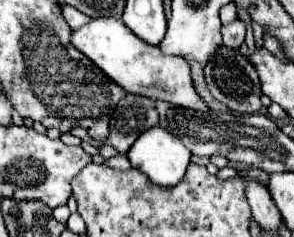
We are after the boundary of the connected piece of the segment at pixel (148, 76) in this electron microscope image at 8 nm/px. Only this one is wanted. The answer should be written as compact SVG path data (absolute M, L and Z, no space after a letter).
M112 17L92 19L88 25L72 31L72 45L128 93L210 113L208 105L194 89L188 61L178 55L164 55L158 47L136 37L122 21L116 21Z

